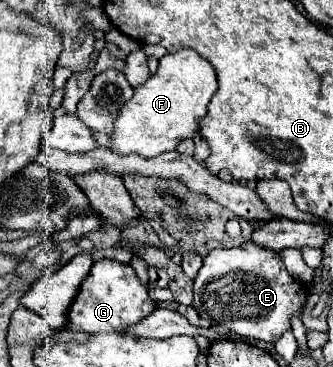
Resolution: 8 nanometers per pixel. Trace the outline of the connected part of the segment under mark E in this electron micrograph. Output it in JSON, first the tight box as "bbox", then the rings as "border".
{"bbox":[194,242,308,344],"border":[[[246,242],[238,248],[216,248],[204,258],[204,266],[200,268],[194,280],[194,308],[200,314],[202,326],[220,326],[238,336],[262,340],[274,344],[284,332],[292,330],[292,316],[304,308],[308,290],[306,284],[292,278],[286,272],[286,266],[278,252],[256,246],[254,242]]]}

